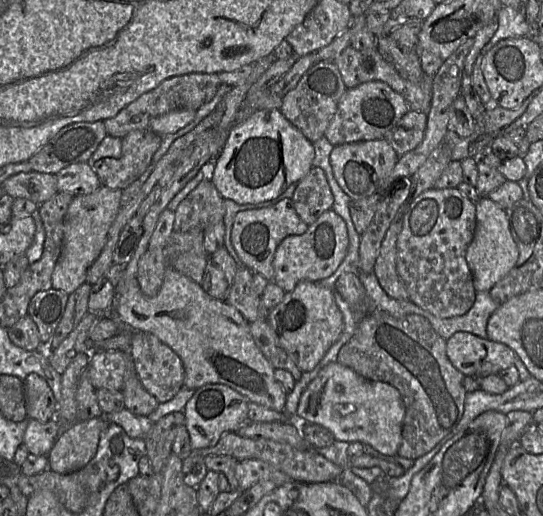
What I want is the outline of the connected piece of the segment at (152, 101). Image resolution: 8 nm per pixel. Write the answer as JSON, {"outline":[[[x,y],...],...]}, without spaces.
{"outline":[[[190,73],[162,81],[156,88],[142,94],[124,107],[115,117],[104,121],[107,133],[112,137],[125,137],[133,130],[149,128],[151,119],[174,110],[198,110],[215,96],[221,81],[216,73]]]}

